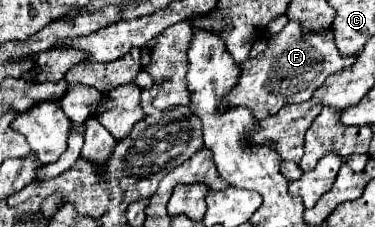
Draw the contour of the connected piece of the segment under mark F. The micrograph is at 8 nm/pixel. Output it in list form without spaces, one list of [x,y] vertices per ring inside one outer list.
[[[288,22],[282,32],[268,40],[266,50],[258,58],[250,58],[240,64],[242,76],[238,86],[226,94],[224,106],[246,106],[258,120],[278,114],[278,110],[286,104],[298,104],[312,98],[314,90],[322,86],[322,82],[356,62],[356,56],[340,58],[338,48],[334,46],[334,34],[324,30],[322,34],[306,34],[298,22]]]

